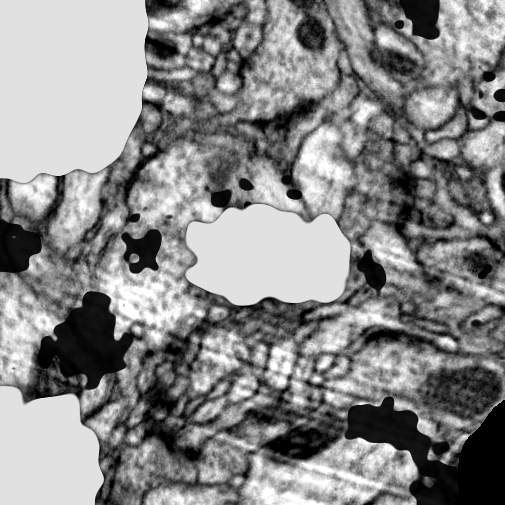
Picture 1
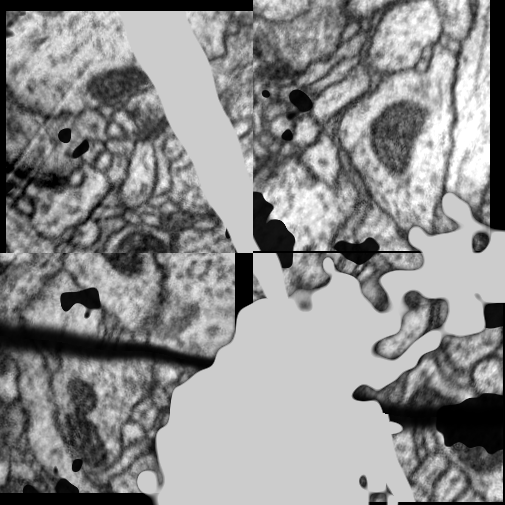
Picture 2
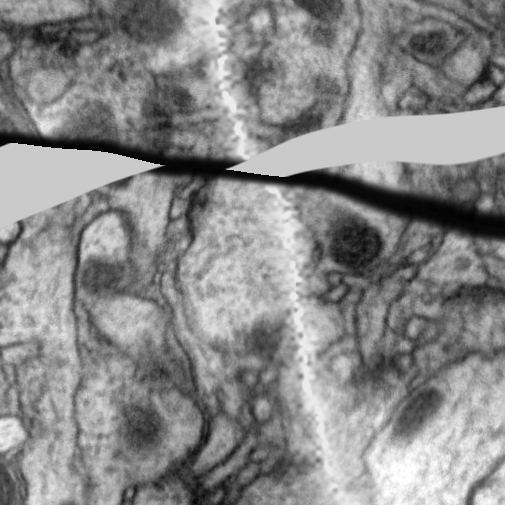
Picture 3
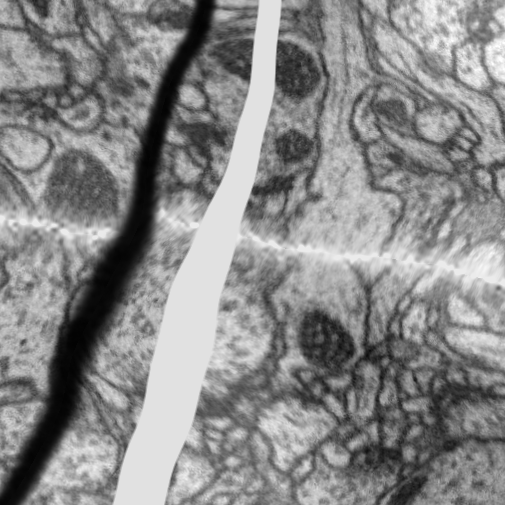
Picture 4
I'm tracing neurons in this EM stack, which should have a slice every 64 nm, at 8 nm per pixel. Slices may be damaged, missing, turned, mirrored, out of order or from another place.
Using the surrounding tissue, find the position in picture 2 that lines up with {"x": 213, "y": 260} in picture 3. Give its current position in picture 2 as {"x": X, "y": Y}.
{"x": 301, "y": 262}

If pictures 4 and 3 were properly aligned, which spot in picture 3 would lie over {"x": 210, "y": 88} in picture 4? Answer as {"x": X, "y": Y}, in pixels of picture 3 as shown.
{"x": 282, "y": 18}

